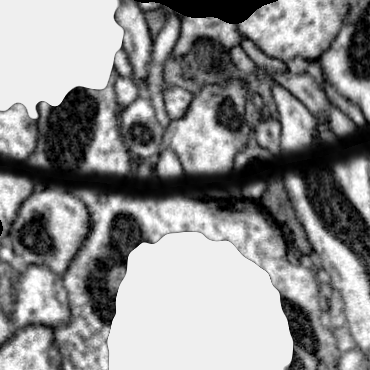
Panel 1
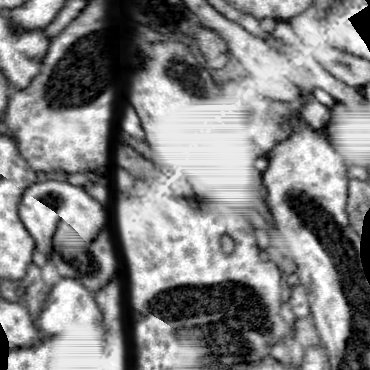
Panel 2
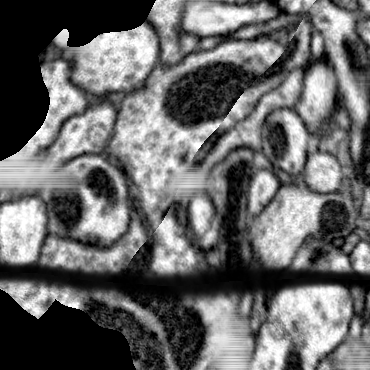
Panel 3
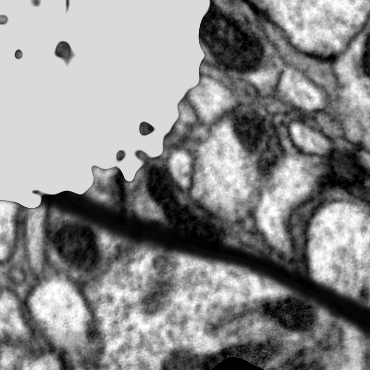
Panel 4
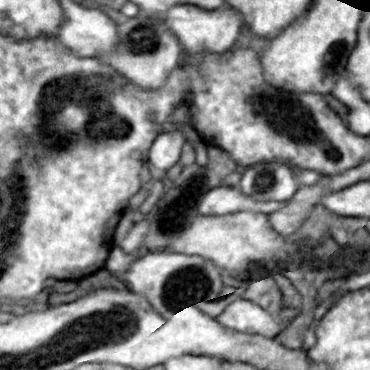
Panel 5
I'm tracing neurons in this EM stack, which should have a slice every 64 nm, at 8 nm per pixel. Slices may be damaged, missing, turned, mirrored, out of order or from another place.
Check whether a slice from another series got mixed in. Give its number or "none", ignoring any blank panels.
none

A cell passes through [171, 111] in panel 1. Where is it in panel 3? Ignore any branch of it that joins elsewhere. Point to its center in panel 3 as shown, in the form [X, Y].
[322, 178]

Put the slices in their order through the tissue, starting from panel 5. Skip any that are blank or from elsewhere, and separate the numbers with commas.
5, 1, 2, 3, 4

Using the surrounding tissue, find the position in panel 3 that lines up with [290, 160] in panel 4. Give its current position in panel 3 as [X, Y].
[336, 263]

